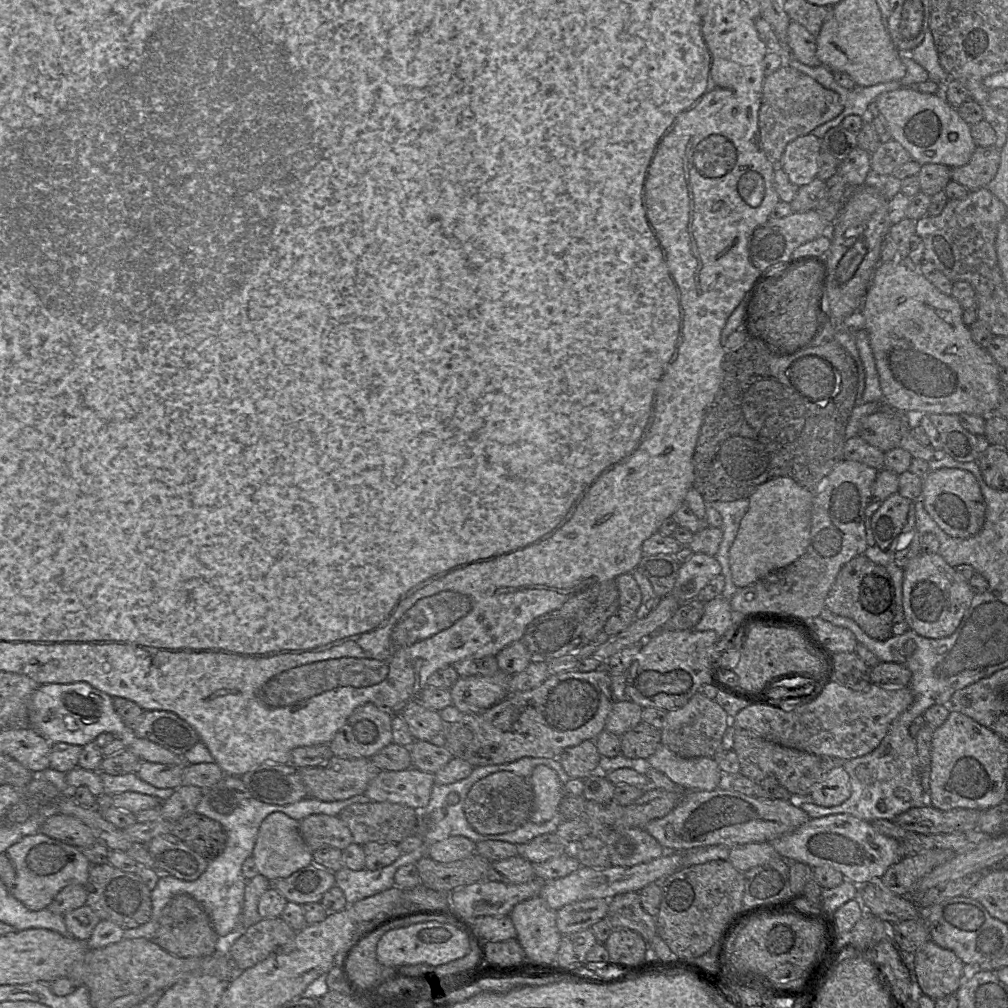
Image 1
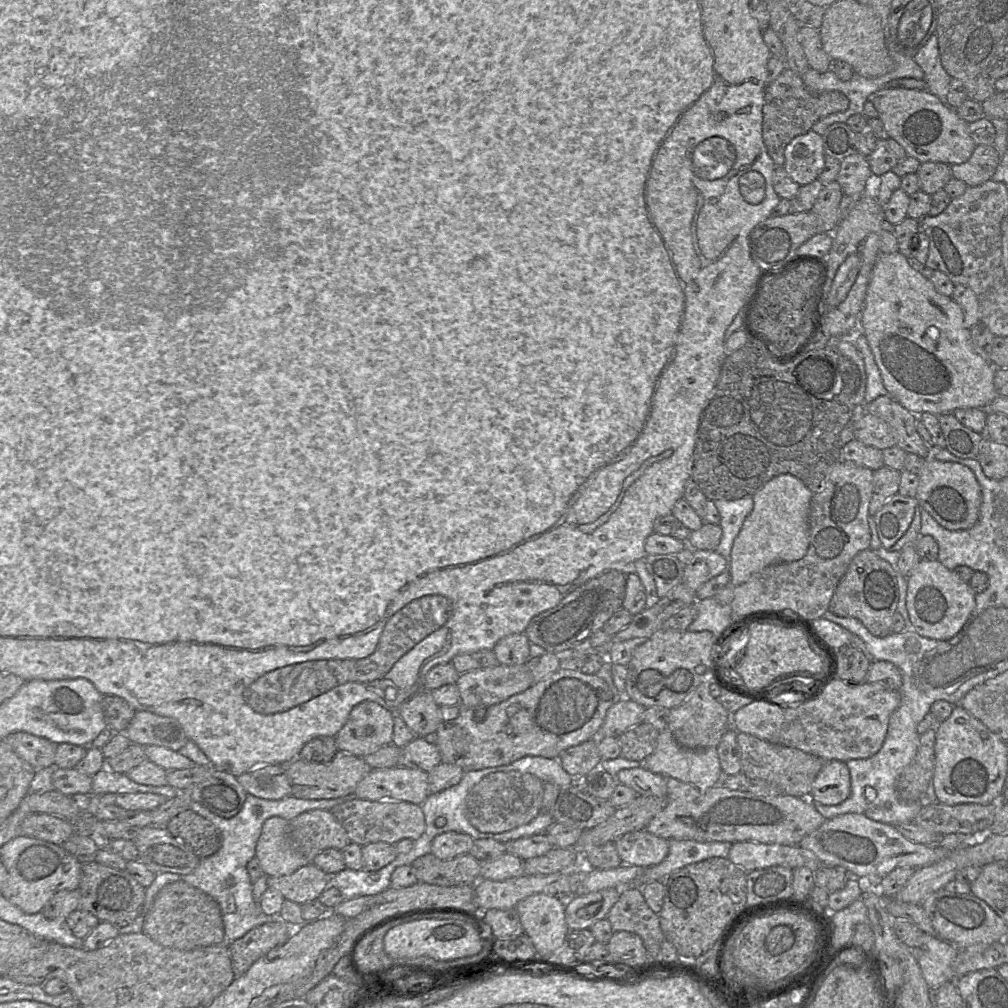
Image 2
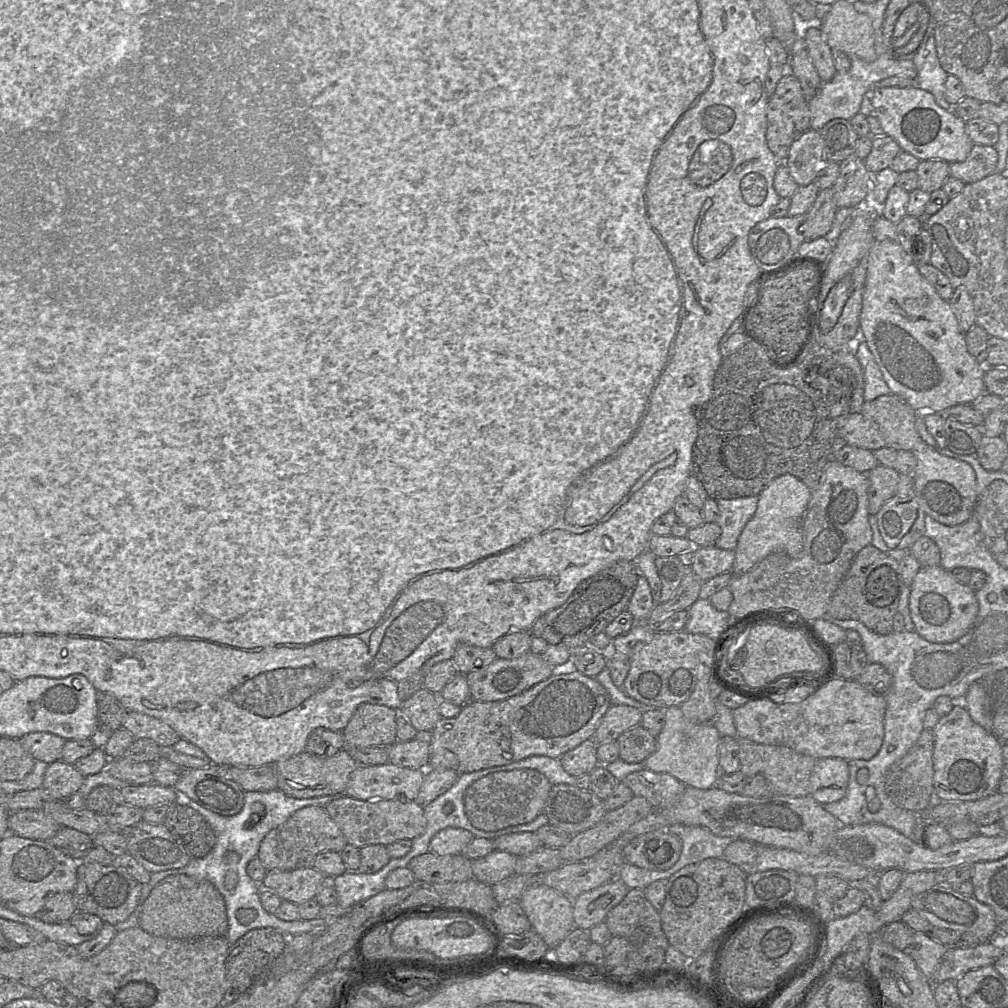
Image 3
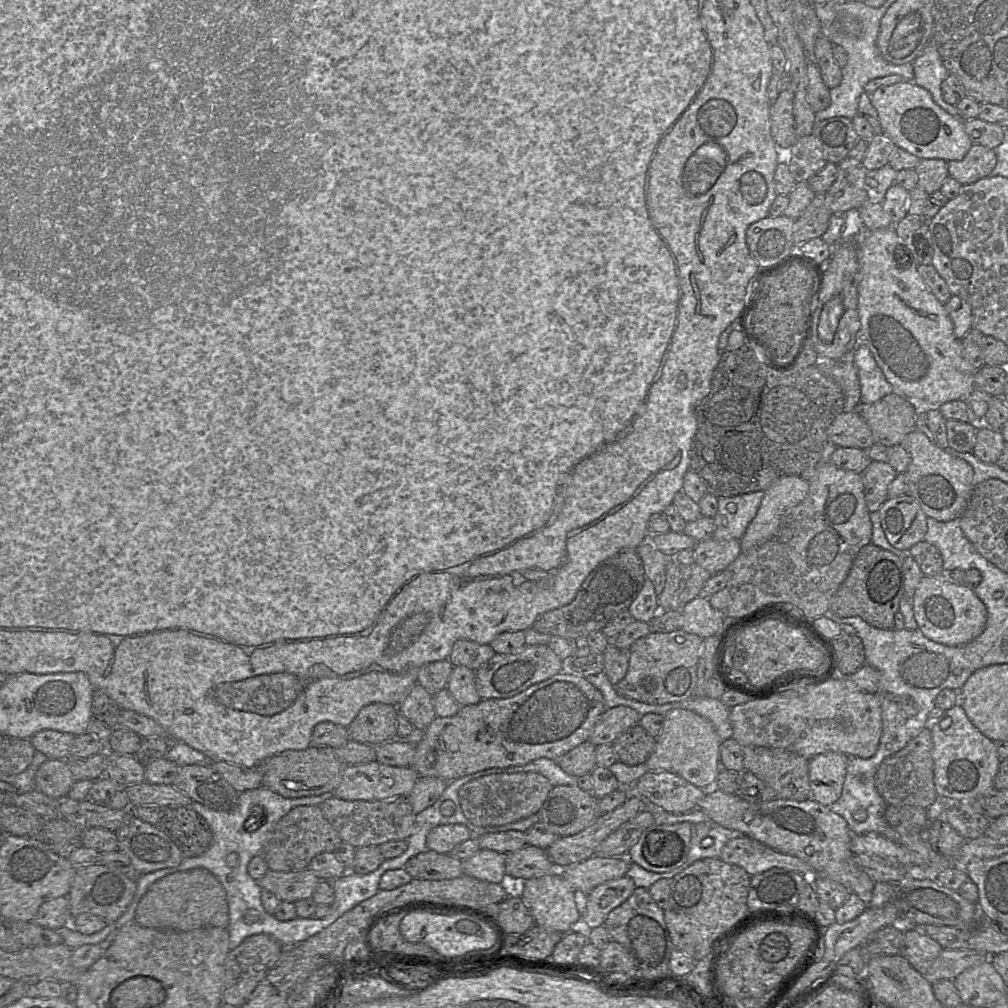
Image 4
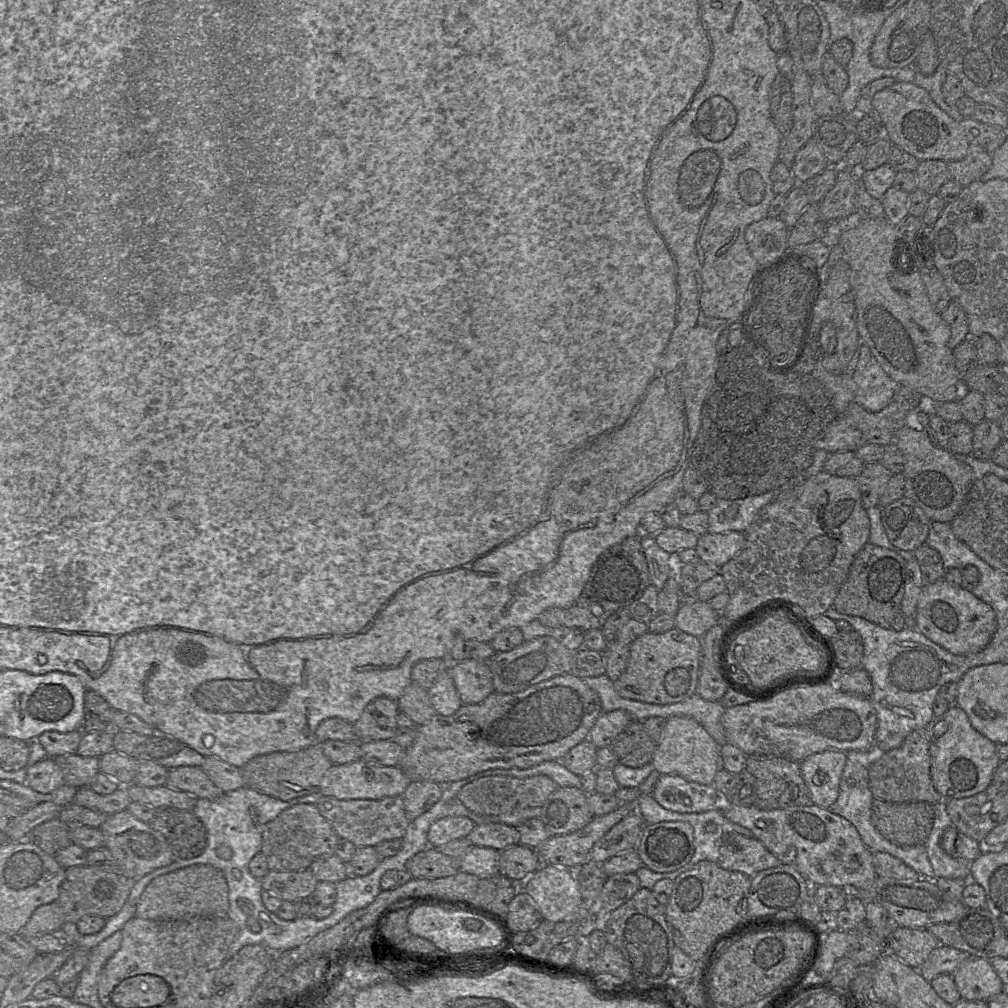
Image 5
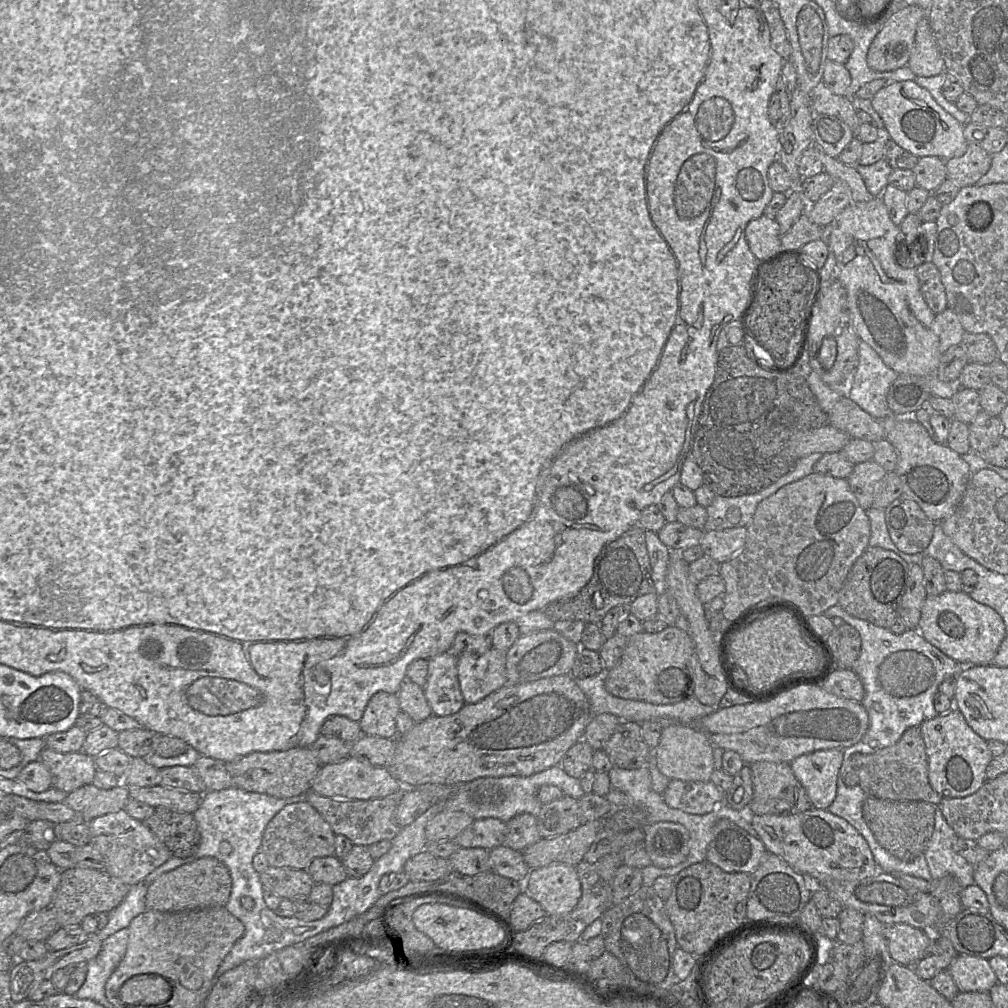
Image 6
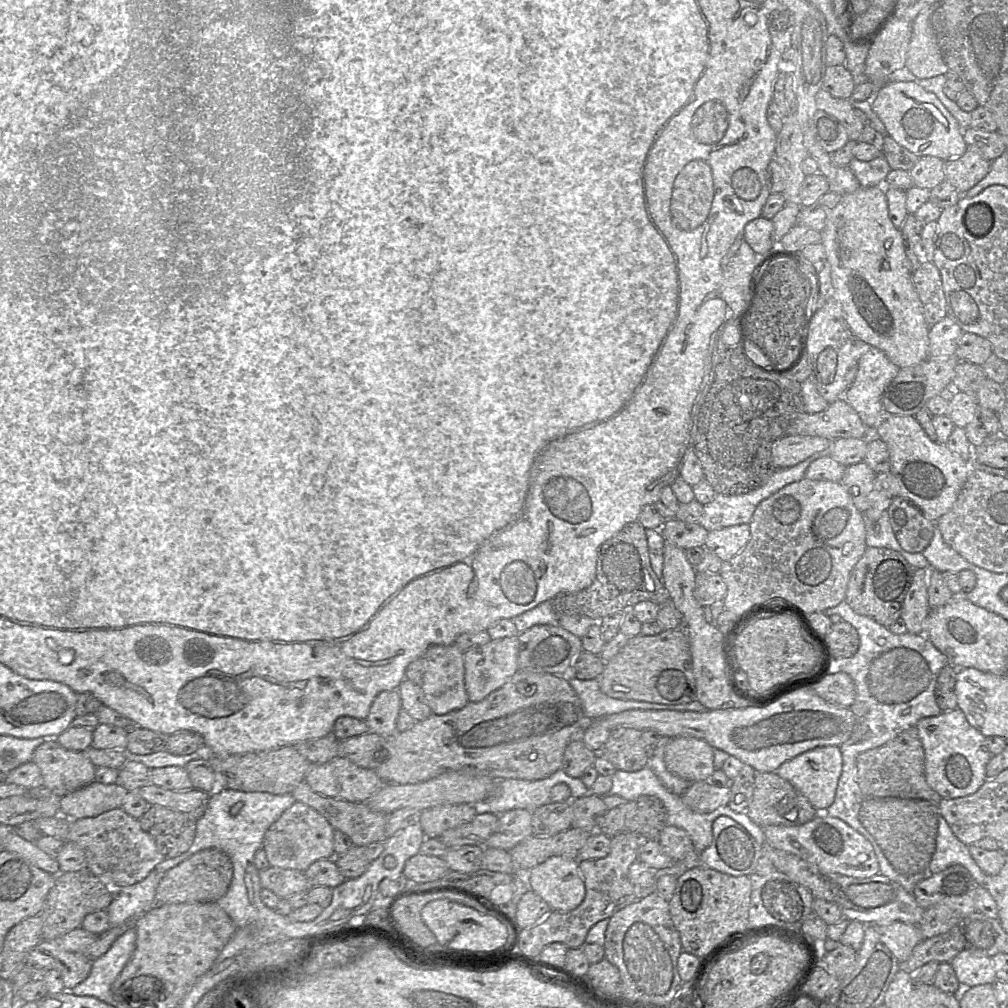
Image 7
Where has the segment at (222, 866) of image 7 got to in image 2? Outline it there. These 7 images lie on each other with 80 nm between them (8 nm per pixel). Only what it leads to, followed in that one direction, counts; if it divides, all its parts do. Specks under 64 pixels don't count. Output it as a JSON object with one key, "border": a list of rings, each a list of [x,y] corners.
{"border":[[[182,880],[169,883],[158,892],[144,918],[142,931],[156,943],[185,951],[226,943],[218,903],[200,889]]]}

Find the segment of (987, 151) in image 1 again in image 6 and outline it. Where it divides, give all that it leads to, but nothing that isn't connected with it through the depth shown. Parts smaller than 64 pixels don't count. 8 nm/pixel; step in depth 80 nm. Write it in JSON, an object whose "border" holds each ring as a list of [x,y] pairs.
{"border":[[[968,143],[961,157],[945,160],[946,176],[959,188],[974,185],[989,170],[991,157],[978,145]]]}

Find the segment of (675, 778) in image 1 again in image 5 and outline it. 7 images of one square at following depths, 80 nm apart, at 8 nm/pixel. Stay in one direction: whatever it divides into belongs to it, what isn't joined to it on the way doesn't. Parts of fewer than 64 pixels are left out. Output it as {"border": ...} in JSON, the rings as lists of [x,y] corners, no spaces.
{"border":[[[674,716],[666,719],[666,725],[660,741],[656,743],[651,764],[661,775],[678,775],[698,784],[713,785],[718,771],[719,751],[718,743],[699,722],[690,717]]]}

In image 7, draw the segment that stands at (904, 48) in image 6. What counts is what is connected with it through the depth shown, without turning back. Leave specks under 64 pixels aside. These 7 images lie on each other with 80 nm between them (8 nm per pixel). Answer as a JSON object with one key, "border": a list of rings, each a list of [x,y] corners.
{"border":[[[896,17],[870,46],[865,75],[876,86],[888,82],[888,76],[905,66],[906,55],[912,35],[912,22]]]}

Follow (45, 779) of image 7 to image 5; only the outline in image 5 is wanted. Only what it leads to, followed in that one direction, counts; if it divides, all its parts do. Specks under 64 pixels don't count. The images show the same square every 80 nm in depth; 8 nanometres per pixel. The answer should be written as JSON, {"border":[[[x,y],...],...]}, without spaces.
{"border":[[[73,753],[57,756],[54,760],[63,771],[63,785],[71,785],[77,789],[89,785],[100,771],[98,757],[81,756],[78,753]]]}

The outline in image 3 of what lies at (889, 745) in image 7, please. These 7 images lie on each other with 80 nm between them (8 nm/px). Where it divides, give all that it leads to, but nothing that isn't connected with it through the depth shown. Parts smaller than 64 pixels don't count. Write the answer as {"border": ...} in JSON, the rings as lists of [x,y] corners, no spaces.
{"border":[[[924,729],[911,749],[889,769],[885,788],[897,806],[918,813],[924,812],[929,807],[934,790],[933,751],[933,730]]]}

